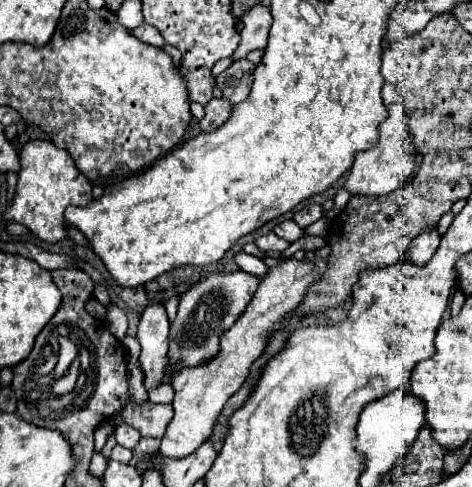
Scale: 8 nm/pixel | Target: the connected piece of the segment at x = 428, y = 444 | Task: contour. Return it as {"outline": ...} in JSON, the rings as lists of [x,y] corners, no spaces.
{"outline":[[[425,425],[419,431],[419,437],[415,439],[411,453],[405,457],[405,461],[415,461],[415,463],[425,463],[425,465],[433,465],[435,467],[443,467],[443,457],[445,457],[445,449],[435,443],[433,439],[433,429],[429,425]]]}

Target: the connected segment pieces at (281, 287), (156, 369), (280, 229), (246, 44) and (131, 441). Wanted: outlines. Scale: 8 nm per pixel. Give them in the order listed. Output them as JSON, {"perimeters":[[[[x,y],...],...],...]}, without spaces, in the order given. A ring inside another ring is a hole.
{"perimeters":[[[[307,253],[305,261],[287,259],[287,261],[281,261],[277,267],[269,269],[269,273],[261,281],[257,293],[253,295],[251,303],[247,305],[247,309],[237,317],[233,327],[229,327],[227,331],[221,333],[219,353],[213,359],[209,359],[197,367],[183,369],[171,381],[171,385],[175,389],[175,399],[173,399],[175,415],[161,441],[159,453],[163,457],[167,457],[167,459],[189,457],[211,437],[215,421],[221,415],[225,403],[229,401],[231,395],[235,395],[239,391],[241,383],[249,375],[249,367],[263,353],[267,335],[271,331],[287,325],[289,313],[299,305],[307,287],[311,283],[315,283],[315,279],[319,279],[323,271],[325,271],[325,261],[321,261],[315,253]]],[[[147,305],[141,321],[137,339],[141,343],[139,365],[143,369],[143,387],[147,391],[157,389],[165,379],[169,365],[169,317],[164,305]]],[[[291,219],[275,225],[275,233],[277,233],[281,239],[289,241],[289,243],[293,243],[293,241],[297,241],[297,239],[303,237],[303,229],[301,229],[295,221],[291,221]]],[[[255,5],[251,11],[247,11],[241,17],[241,21],[243,21],[241,43],[239,43],[237,51],[233,53],[233,61],[243,59],[253,49],[265,49],[267,37],[269,37],[269,29],[271,29],[271,23],[273,23],[273,17],[271,17],[269,7]]],[[[119,425],[115,429],[115,437],[117,437],[117,443],[123,445],[123,447],[127,447],[127,449],[133,449],[139,443],[139,439],[141,439],[139,431],[133,429],[131,425]]]]}

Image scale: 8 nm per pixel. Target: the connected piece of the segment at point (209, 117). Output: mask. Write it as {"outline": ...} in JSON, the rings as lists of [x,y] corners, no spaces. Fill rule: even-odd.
{"outline":[[[211,99],[205,105],[205,117],[199,121],[199,125],[203,131],[211,131],[223,125],[223,121],[227,121],[229,115],[231,115],[231,103],[227,103],[225,99]]]}

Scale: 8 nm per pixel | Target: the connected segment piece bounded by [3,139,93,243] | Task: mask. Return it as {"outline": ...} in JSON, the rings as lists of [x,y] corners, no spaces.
{"outline":[[[33,139],[21,149],[21,173],[11,207],[3,213],[5,221],[17,221],[29,227],[39,239],[47,243],[61,243],[69,237],[65,209],[69,205],[87,205],[93,201],[93,187],[89,179],[77,171],[73,157],[55,147],[49,139]]]}

